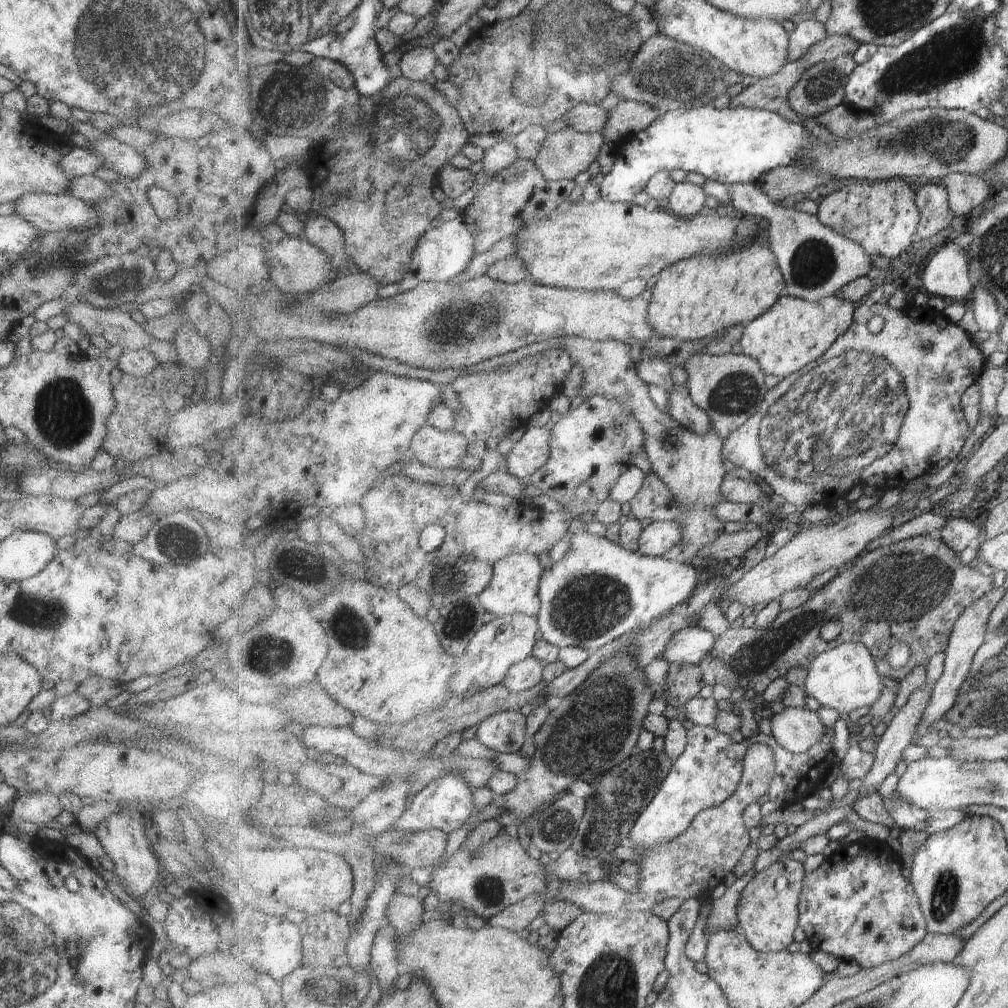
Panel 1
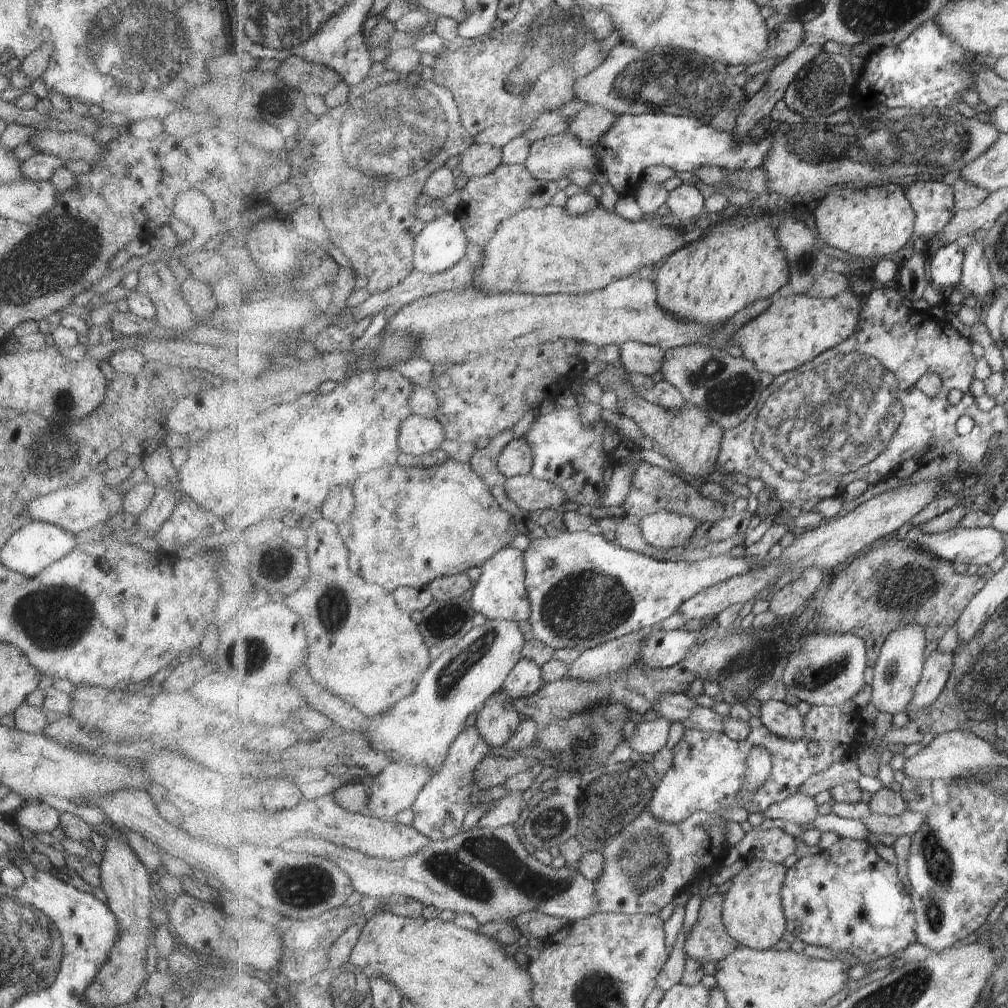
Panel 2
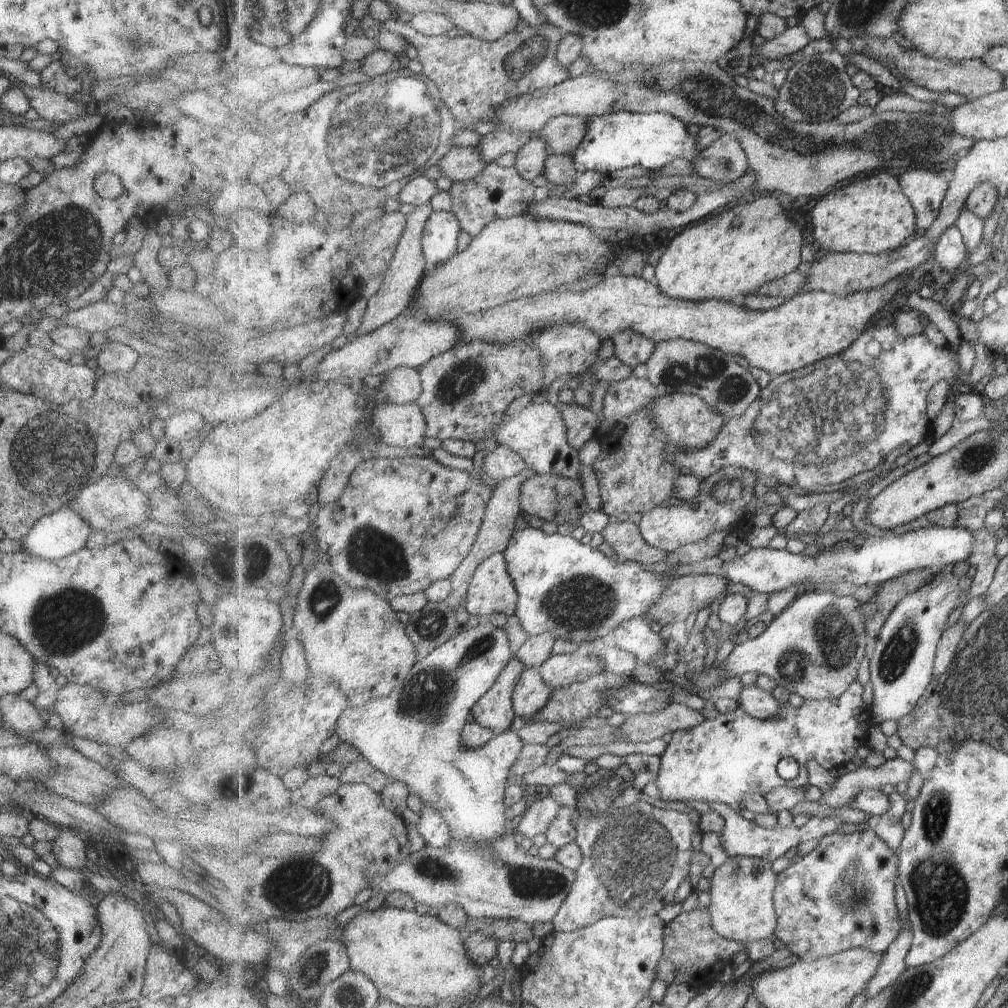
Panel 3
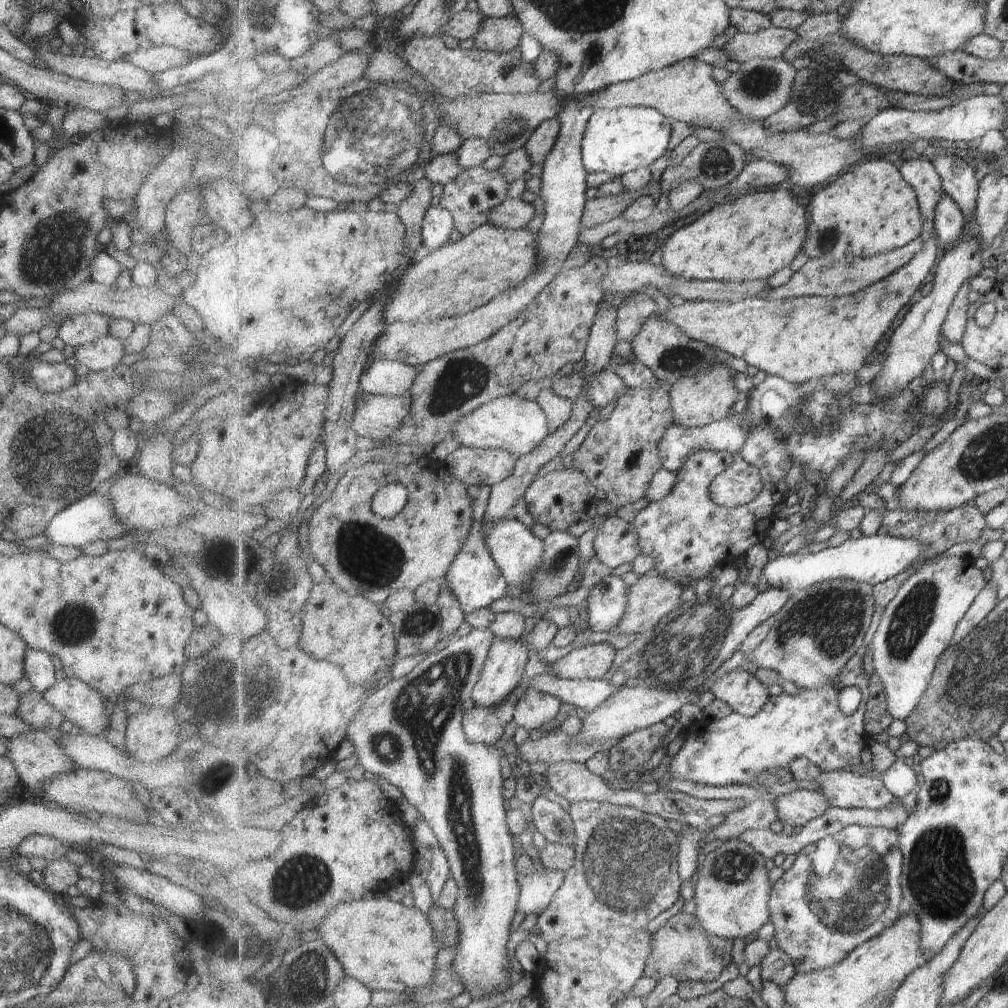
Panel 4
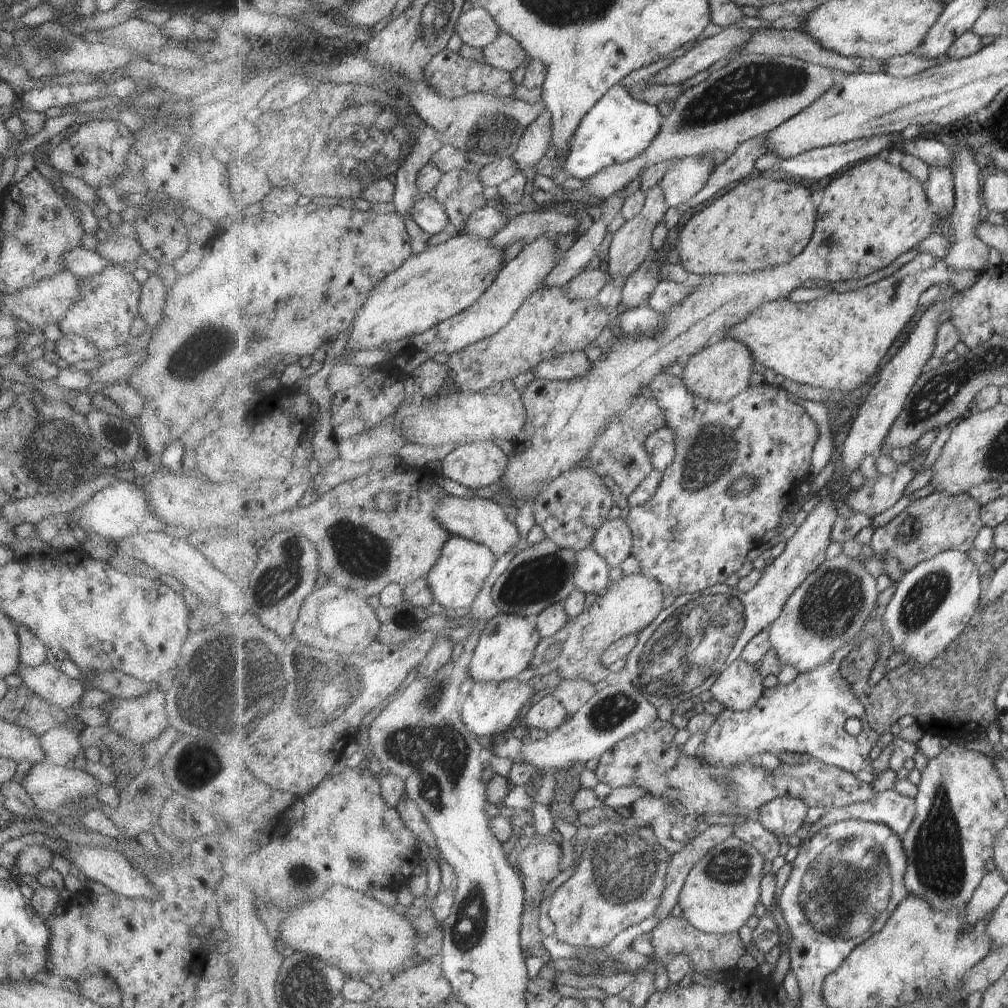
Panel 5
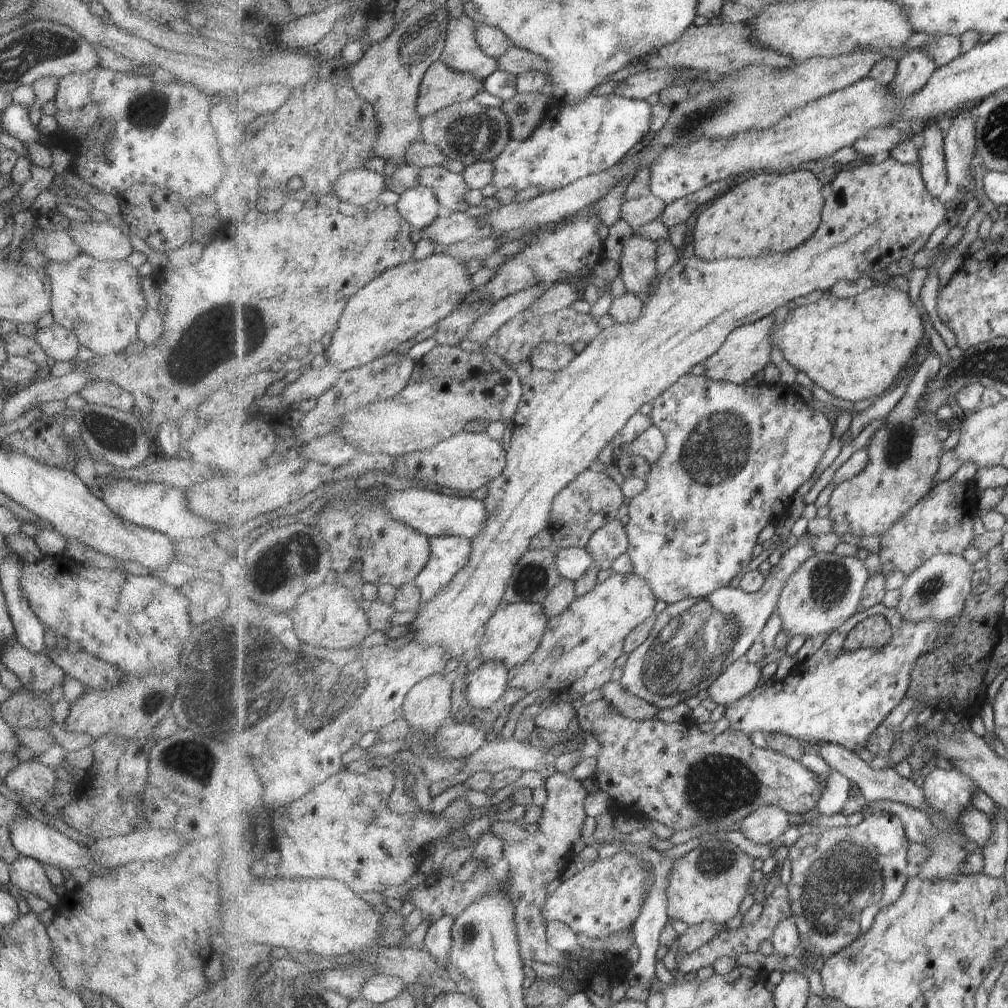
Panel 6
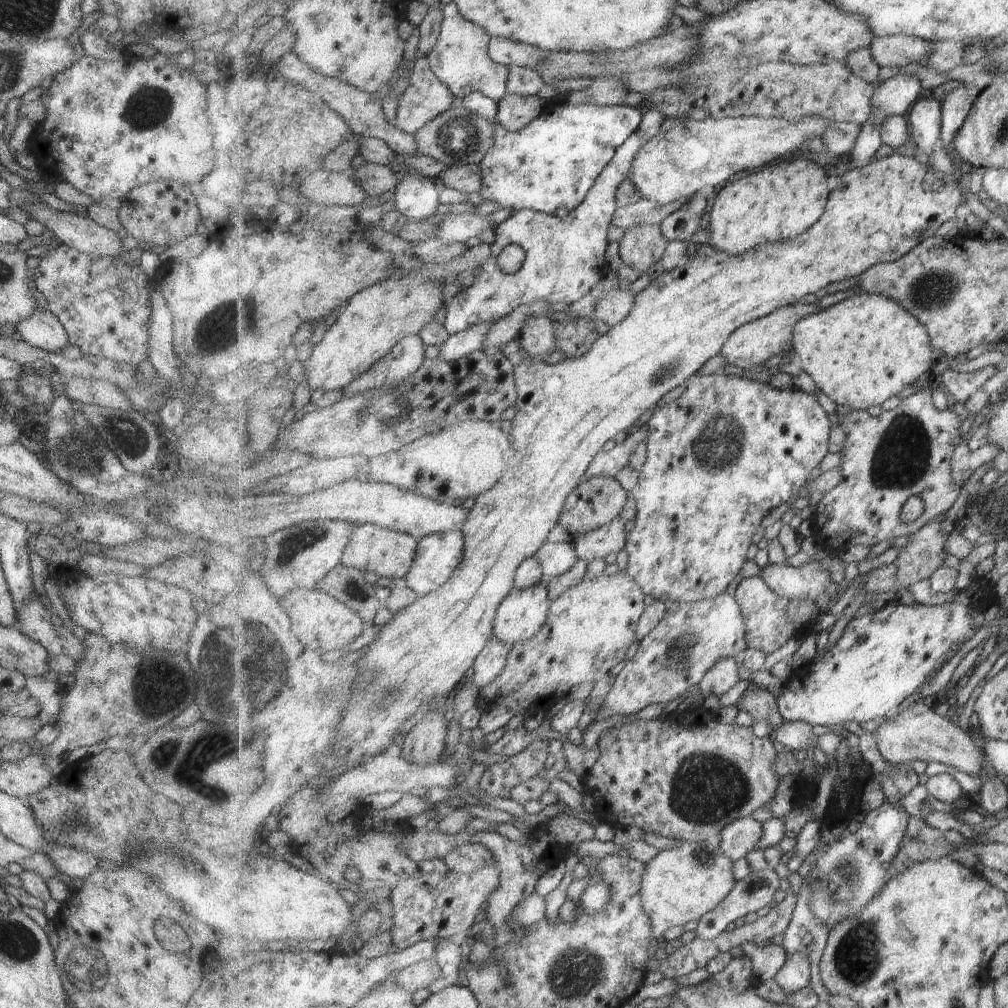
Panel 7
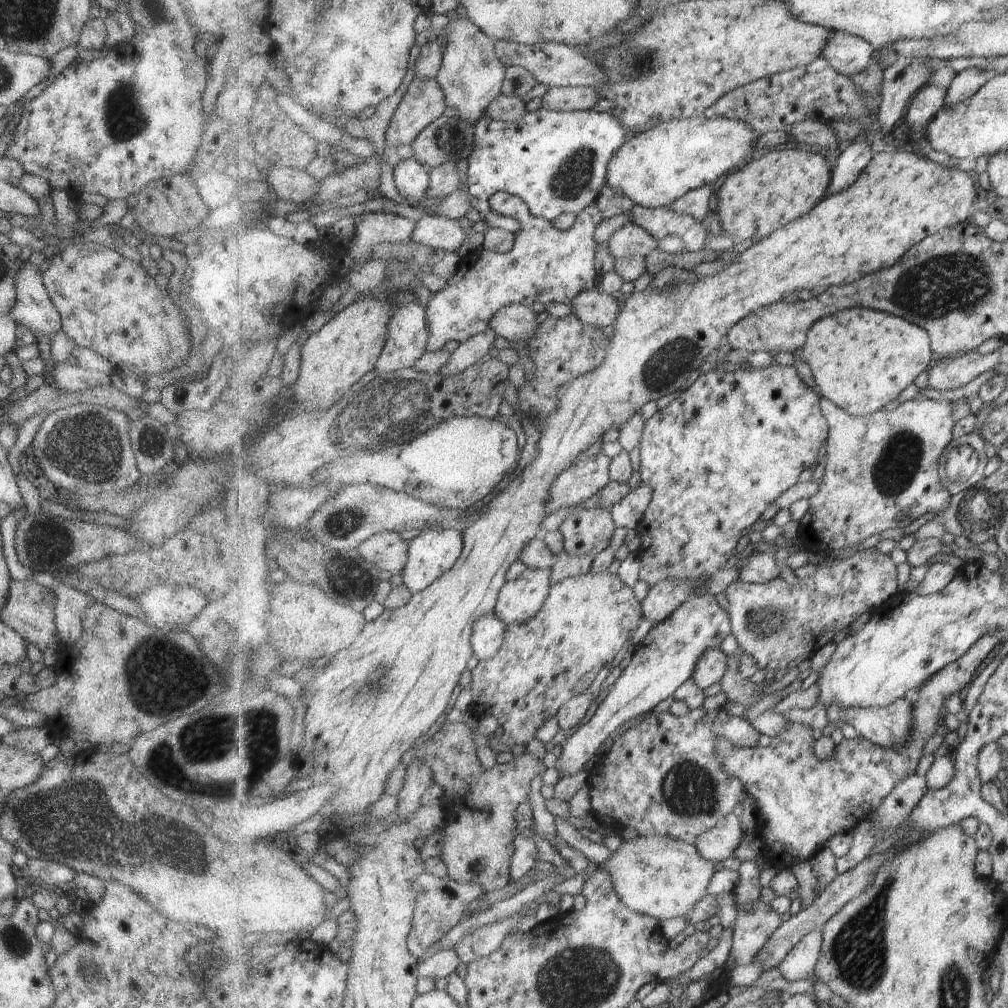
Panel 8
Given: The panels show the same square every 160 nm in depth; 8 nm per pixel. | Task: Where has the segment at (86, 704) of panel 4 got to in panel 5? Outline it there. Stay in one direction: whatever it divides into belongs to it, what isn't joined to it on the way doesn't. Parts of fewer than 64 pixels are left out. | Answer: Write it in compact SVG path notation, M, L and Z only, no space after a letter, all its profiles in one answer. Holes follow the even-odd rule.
M52 659L37 666L19 663L15 673L21 677L23 685L47 702L62 709L68 706L79 707L77 702L85 686L77 679L72 679L62 673Z

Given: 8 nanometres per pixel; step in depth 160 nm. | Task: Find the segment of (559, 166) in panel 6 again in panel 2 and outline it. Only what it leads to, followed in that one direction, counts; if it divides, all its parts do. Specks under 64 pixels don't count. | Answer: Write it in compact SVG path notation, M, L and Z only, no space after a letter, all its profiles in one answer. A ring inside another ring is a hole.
M647 113L642 115L621 115L612 129L599 145L592 146L598 156L598 164L608 177L613 190L623 196L635 195L643 171L649 166L666 166L673 171L688 171L693 174L702 167L719 166L726 171L738 169L757 169L763 163L763 157L769 142L761 138L753 144L747 137L737 137L735 133L720 131L710 124L701 124L701 120L671 113Z

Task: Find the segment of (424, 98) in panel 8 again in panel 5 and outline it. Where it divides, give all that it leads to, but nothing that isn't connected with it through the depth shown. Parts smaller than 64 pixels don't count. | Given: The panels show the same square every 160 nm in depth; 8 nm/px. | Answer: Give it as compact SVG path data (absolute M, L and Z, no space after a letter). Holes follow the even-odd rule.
M445 49L433 56L424 72L425 82L432 87L437 95L446 99L462 97L469 93L487 93L496 97L509 97L517 90L517 85L511 80L510 72L491 66L485 60L481 62L464 59L457 51Z

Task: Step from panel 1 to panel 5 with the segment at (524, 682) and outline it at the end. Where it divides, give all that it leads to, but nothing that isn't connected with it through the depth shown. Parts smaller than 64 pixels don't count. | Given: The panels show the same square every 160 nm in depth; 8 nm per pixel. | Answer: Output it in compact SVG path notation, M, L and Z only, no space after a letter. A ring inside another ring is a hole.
M545 693L543 698L528 710L524 722L529 729L543 729L549 733L558 729L568 719L569 712L561 701L550 693Z

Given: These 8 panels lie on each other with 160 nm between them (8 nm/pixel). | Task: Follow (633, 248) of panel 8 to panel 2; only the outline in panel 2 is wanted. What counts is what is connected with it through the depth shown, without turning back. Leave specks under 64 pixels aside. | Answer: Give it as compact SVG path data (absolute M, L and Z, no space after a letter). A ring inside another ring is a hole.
M630 341L620 346L621 361L629 373L651 377L664 365L666 352L660 347Z

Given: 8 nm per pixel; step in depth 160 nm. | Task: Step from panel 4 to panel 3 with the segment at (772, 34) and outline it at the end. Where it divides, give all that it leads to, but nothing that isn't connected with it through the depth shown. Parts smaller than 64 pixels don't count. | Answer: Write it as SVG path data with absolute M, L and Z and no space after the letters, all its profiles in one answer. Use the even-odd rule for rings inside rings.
M802 25L789 27L778 37L764 39L762 45L752 48L751 69L759 74L763 60L780 60L785 56L798 56L799 52L811 42L807 30Z

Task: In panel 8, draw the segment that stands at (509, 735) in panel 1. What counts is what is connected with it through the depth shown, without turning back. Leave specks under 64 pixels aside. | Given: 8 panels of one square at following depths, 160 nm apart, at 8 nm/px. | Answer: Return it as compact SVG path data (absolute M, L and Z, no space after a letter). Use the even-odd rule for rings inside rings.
M528 568L516 581L507 581L497 601L496 615L509 625L523 625L544 608L552 587L552 569Z

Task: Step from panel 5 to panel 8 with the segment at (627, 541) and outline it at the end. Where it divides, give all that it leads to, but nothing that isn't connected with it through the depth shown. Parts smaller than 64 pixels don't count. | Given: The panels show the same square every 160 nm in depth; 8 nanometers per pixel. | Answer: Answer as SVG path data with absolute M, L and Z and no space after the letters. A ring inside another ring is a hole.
M577 507L560 524L559 531L564 536L565 552L596 557L609 548L617 527L610 511L603 507Z

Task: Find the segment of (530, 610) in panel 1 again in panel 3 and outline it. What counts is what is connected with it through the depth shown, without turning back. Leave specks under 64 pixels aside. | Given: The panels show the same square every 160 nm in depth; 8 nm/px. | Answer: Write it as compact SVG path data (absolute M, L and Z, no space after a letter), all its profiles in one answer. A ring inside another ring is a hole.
M503 553L494 554L476 568L467 594L466 610L481 620L497 612L516 614L519 595Z

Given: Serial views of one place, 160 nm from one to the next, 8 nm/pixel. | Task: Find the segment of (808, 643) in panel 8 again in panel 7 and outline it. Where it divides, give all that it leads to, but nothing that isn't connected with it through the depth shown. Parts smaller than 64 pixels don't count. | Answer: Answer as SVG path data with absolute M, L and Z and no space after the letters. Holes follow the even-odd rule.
M749 577L743 579L734 592L736 601L741 610L744 611L744 617L747 619L747 628L745 629L746 641L749 649L763 651L766 655L771 652L777 652L783 648L791 638L801 632L796 632L796 624L790 617L788 606L790 600L781 598L761 577Z

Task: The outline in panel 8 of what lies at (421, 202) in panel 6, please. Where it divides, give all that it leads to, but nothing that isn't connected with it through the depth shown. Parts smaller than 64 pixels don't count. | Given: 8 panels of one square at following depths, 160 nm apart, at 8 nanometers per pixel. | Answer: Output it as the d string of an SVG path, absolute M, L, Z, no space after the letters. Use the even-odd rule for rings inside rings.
M405 159L393 170L396 188L401 196L412 200L423 200L430 187L431 169L417 159Z

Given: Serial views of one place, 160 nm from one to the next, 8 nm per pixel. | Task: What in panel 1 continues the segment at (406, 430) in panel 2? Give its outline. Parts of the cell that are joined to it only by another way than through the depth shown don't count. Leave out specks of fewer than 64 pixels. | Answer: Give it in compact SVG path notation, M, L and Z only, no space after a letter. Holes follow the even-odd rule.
M426 424L413 437L411 456L428 467L455 469L468 455L470 444L464 434L440 431Z

